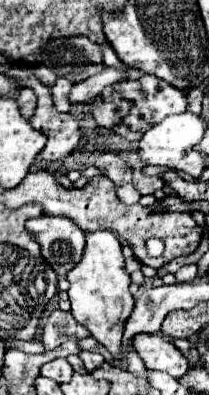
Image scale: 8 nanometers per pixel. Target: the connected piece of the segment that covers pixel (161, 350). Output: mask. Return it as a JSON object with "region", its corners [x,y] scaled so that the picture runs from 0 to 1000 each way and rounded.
{"region":[[[660,846],[641,851],[632,876],[708,937],[766,937],[833,957],[871,957],[900,942],[890,901],[775,846]]]}

